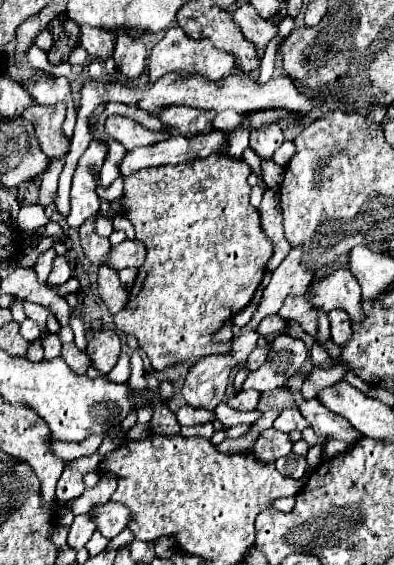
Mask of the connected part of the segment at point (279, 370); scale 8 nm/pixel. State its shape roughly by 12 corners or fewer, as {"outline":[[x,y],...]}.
{"outline":[[269,340],[269,360],[243,388],[271,392],[287,384],[307,358],[303,340]]}

